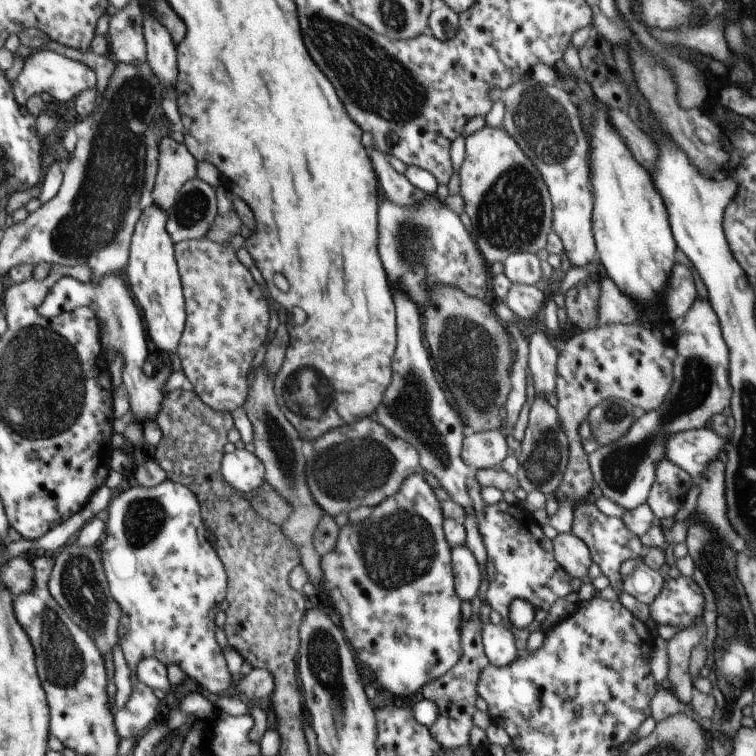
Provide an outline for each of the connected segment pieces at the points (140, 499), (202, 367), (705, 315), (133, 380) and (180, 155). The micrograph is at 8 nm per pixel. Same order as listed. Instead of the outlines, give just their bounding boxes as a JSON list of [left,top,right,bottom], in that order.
[[99,480,232,740],[176,238,268,414],[588,298,732,510],[40,276,173,425],[145,135,197,210]]

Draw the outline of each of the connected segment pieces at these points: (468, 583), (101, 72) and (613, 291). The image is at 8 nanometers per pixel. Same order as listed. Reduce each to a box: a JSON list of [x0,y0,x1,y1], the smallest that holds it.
[[451,544,481,602],[42,40,116,98],[598,278,638,325]]

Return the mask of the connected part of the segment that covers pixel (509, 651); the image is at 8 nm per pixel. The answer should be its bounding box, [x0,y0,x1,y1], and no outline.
[481,624,519,666]

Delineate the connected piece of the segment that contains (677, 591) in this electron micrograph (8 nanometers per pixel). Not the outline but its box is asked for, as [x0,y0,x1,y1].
[649,575,704,630]

